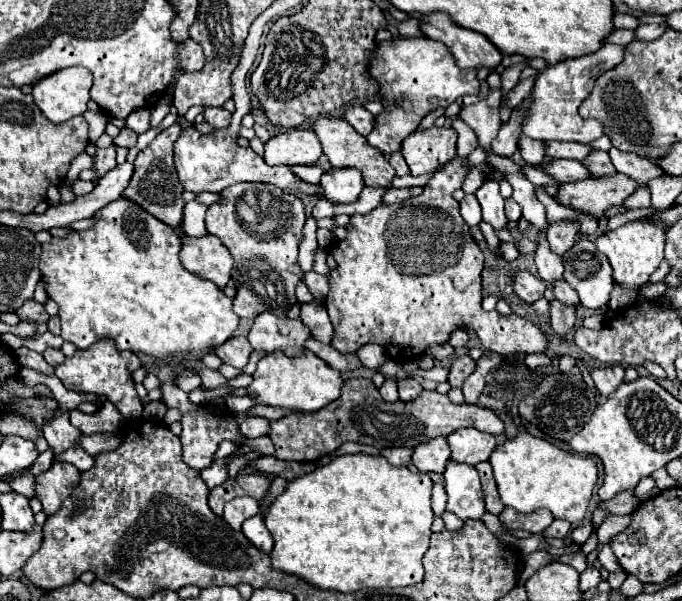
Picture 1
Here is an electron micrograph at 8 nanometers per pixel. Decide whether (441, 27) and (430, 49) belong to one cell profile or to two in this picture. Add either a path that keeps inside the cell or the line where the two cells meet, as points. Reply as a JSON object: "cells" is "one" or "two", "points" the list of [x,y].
{"cells":"two","points":[[425,36],[445,44],[449,54],[453,55],[457,66],[462,68],[462,71],[476,71]]}

